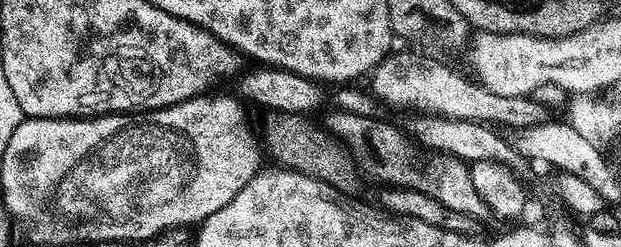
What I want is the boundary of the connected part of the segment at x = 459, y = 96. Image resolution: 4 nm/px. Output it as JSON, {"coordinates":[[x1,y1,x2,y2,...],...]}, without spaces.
{"coordinates":[[411,49,403,50,407,51,397,52,398,50,396,50,394,53,388,54,387,58,380,61,375,70,370,72,371,86,369,86,369,91,380,104,383,102,385,106,392,107,395,111,411,111,410,113,420,115,435,115,445,119,479,122,494,125,499,129,504,129,503,127,526,129,544,122,544,108,534,97,529,95,501,97,501,93,493,93,482,82,476,81,477,83,474,83,473,80,466,79,463,75,458,75,453,68,446,67,443,64,446,62,440,61,430,54,416,53]]}

